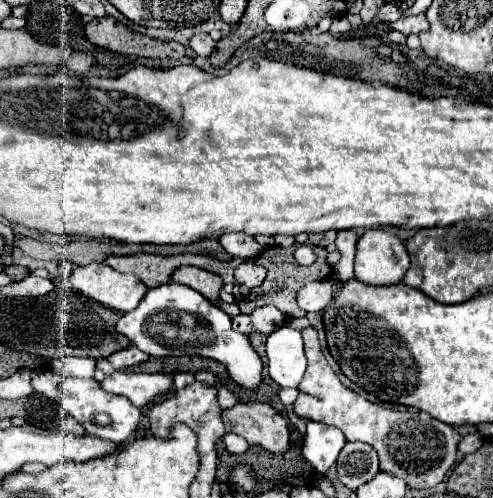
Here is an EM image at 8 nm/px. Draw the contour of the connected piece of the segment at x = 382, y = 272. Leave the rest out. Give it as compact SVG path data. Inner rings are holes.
M382 228L366 230L356 244L354 274L360 282L388 286L404 278L410 258L404 242Z

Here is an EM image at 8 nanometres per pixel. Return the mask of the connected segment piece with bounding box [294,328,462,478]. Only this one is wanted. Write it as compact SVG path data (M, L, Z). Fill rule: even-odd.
M306 328L302 330L302 336L304 352L308 358L308 370L298 386L298 400L294 404L294 412L300 418L340 428L348 442L370 444L378 452L380 470L386 474L398 478L446 476L446 472L456 462L456 446L462 438L454 426L448 426L428 416L428 412L398 412L390 408L380 408L378 404L352 392L338 380L338 376L328 366L318 344L316 330Z

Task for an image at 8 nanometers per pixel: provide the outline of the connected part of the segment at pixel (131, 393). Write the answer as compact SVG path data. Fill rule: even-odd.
M114 372L100 382L100 388L128 398L136 408L144 408L156 396L168 392L172 386L172 376L168 374L124 374Z

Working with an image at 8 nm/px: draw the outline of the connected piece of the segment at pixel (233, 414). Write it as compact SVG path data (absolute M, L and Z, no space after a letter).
M262 402L236 404L222 412L226 432L246 438L248 444L258 444L268 452L286 452L286 420Z

